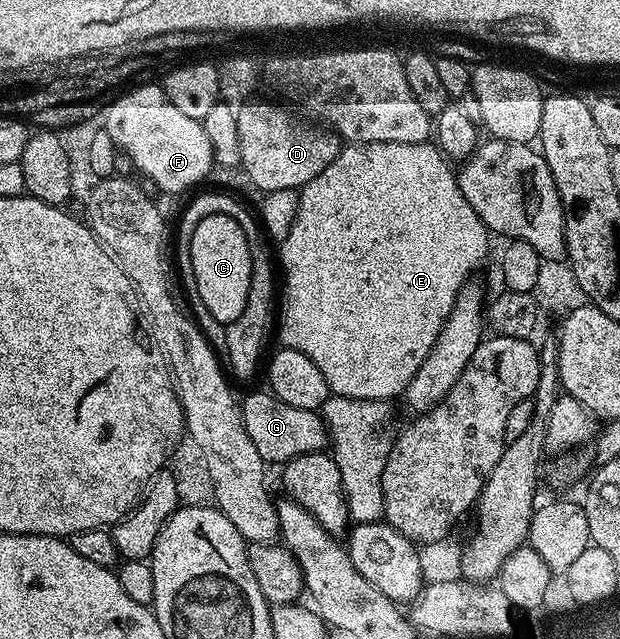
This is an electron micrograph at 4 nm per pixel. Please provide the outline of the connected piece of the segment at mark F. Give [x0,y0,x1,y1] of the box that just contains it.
[103,85,215,191]

